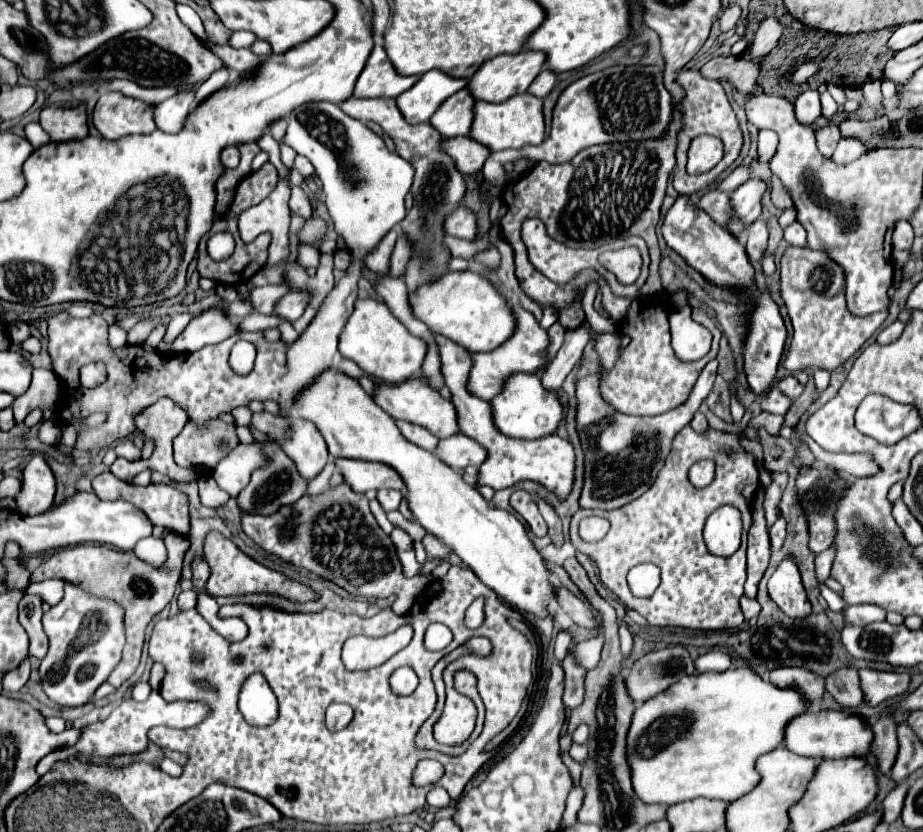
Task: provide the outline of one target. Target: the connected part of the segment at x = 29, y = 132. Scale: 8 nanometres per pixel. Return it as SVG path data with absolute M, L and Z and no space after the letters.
M28 123L28 125L24 127L24 135L26 135L28 143L30 143L34 149L50 143L48 133L44 133L44 129L42 129L38 123Z

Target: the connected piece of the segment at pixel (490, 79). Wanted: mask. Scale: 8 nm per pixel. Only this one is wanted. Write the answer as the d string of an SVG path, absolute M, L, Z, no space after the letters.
M530 49L512 53L512 55L498 55L494 59L486 61L482 67L478 67L478 71L470 77L466 87L472 89L472 95L476 97L476 101L502 103L516 93L524 93L528 89L528 85L534 81L534 77L540 73L540 69L544 67L544 61L546 61L544 53L530 51Z

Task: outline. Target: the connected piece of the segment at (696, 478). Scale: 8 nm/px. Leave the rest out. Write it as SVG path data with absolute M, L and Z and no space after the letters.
M702 460L699 467L696 463L689 470L689 480L694 487L701 489L711 483L715 475L715 463L712 460Z

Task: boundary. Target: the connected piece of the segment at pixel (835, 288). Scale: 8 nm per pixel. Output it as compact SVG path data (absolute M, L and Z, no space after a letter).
M788 247L780 261L780 271L782 271L780 291L794 327L792 345L784 359L784 367L792 373L808 367L828 371L836 369L870 339L870 335L882 325L882 321L888 315L874 313L868 317L854 317L846 309L842 269L820 251L810 251L806 247Z

